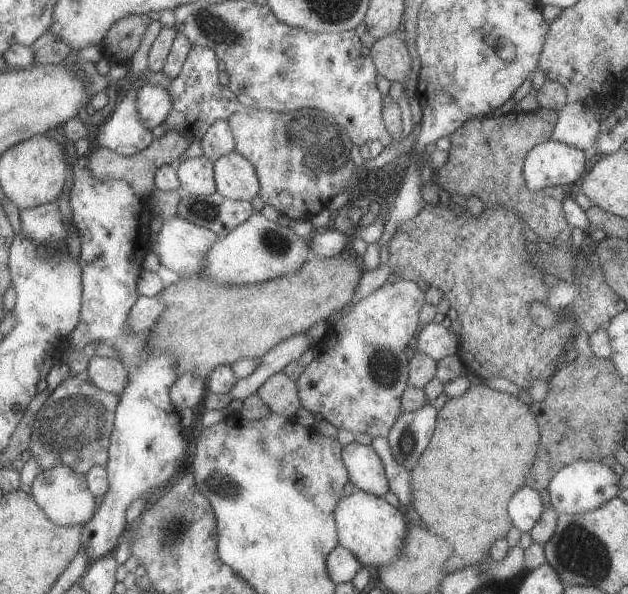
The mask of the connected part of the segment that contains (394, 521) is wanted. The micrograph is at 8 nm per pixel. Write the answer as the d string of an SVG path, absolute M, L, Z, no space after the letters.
M349 486L346 495L337 501L333 515L339 544L347 548L361 566L372 566L375 570L397 559L412 519L410 516L403 516L398 507L392 507L383 497L368 494L352 486Z

